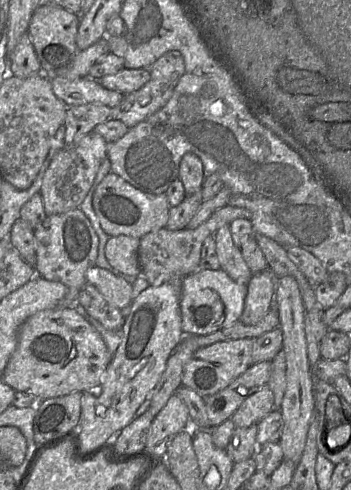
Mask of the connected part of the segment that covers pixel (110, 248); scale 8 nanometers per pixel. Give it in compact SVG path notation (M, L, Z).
M128 235L110 236L105 246L105 256L113 268L136 277L140 274L139 243L139 238Z

